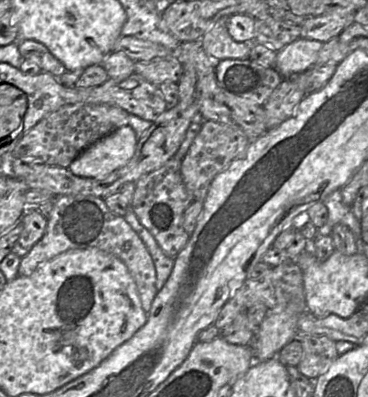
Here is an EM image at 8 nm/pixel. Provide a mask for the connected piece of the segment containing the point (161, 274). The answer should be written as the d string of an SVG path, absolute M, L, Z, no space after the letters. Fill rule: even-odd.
M131 208L128 210L124 218L127 221L127 223L131 226L131 228L141 238L152 257L156 270L155 285L156 289L159 291L162 289L172 272L175 258L168 257L162 251L153 235L139 222L136 214L133 212Z

